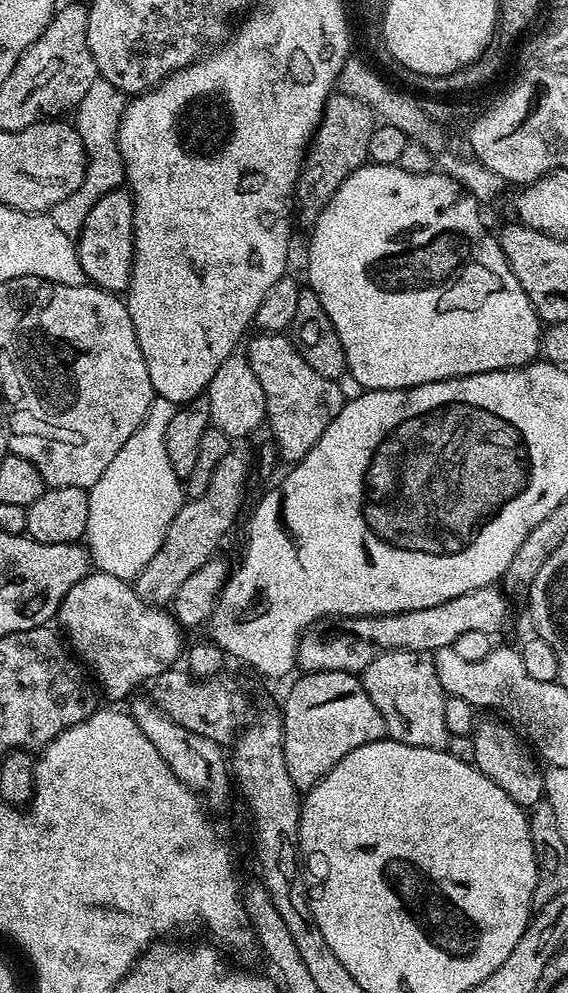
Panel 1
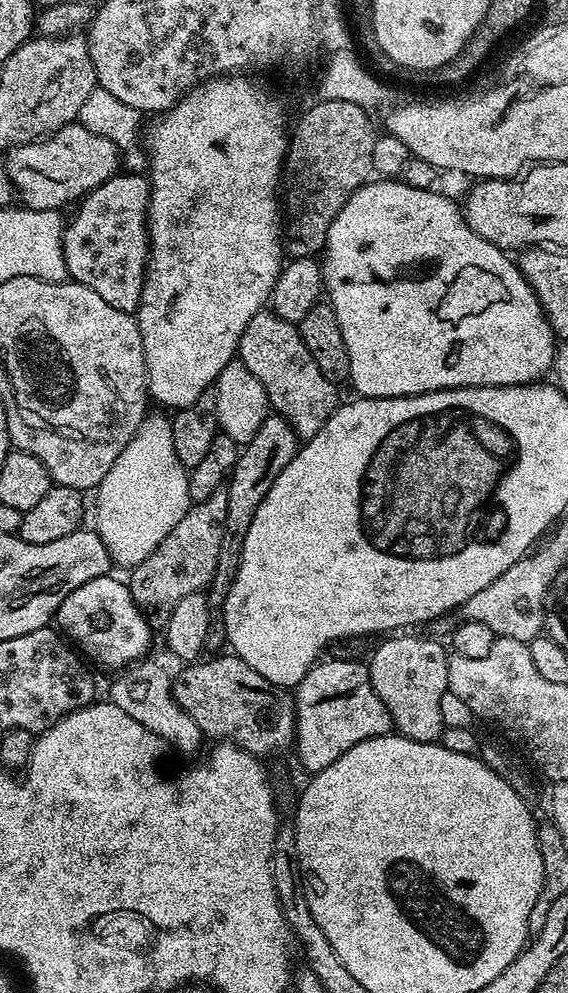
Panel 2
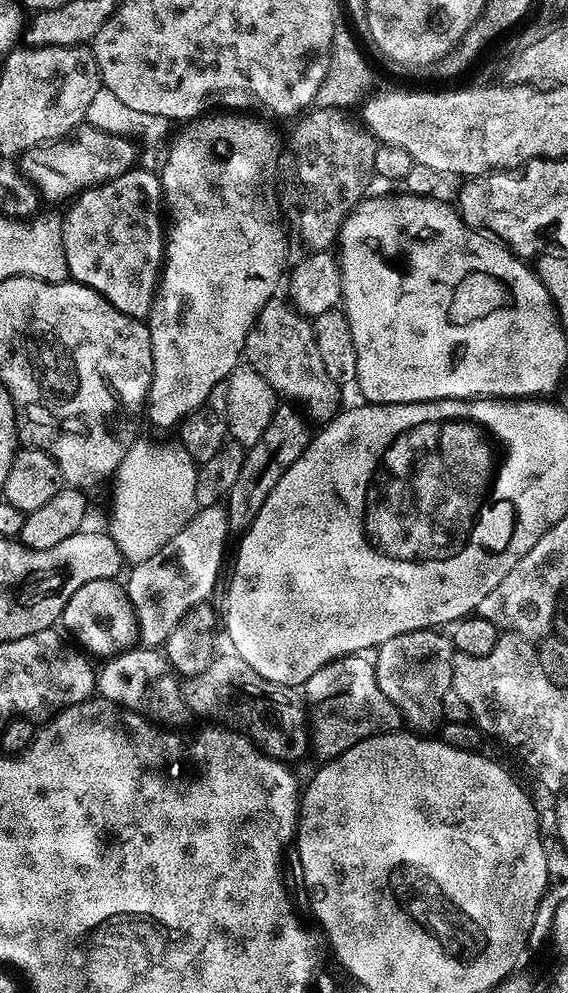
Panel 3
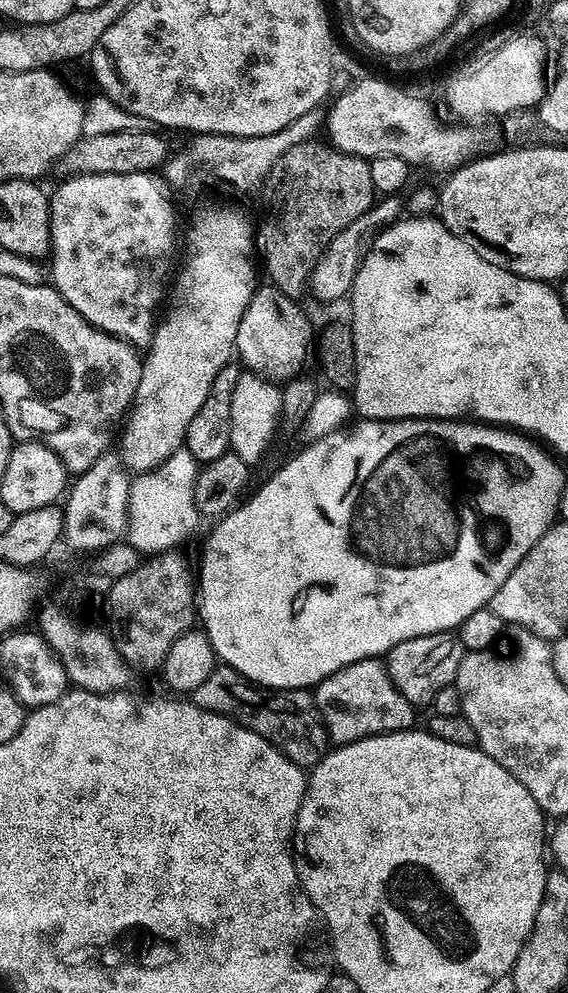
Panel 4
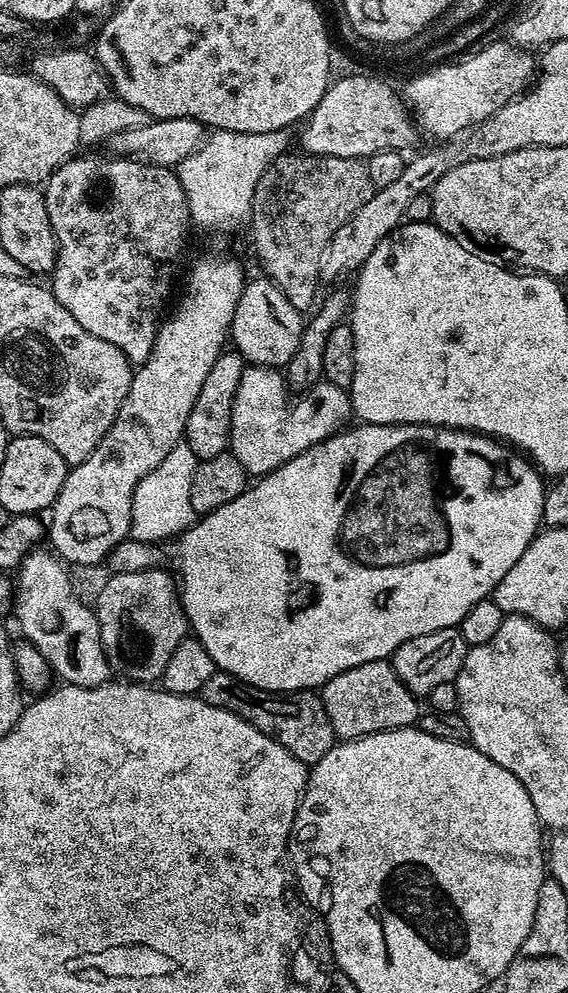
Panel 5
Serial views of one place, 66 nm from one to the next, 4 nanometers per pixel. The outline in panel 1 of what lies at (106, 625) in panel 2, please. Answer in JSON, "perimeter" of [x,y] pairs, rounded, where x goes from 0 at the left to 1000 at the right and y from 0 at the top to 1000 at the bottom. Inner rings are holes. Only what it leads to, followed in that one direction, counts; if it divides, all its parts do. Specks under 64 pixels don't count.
{"perimeter":[[[158,576],[127,590],[99,620],[121,640],[121,648],[129,649],[125,652],[162,673],[180,693],[232,685],[232,694],[241,694],[254,686],[294,677],[324,655],[322,633],[298,615],[255,607],[227,585],[185,576]],[[204,665],[218,665],[218,669],[204,669]]]}

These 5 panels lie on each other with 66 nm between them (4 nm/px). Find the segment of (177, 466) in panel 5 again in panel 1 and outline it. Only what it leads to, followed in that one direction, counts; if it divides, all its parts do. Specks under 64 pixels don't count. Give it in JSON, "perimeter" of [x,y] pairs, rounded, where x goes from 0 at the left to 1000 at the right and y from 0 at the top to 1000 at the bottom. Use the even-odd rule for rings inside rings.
{"perimeter":[[[283,399],[269,401],[264,405],[264,413],[250,425],[250,429],[243,429],[243,433],[236,433],[236,437],[229,437],[229,441],[215,449],[215,453],[208,453],[208,458],[194,464],[194,469],[187,469],[180,481],[173,481],[173,485],[165,485],[165,489],[153,492],[155,534],[151,537],[151,551],[155,553],[155,559],[160,567],[174,575],[199,579],[201,582],[227,586],[238,585],[239,580],[250,574],[250,570],[257,570],[257,566],[264,566],[264,562],[271,562],[271,558],[278,558],[278,550],[285,550],[285,542],[292,542],[292,534],[299,534],[299,526],[306,526],[306,518],[313,518],[317,511],[327,507],[327,491],[320,486],[320,480],[306,477],[306,471],[299,469],[299,461],[292,458],[292,429],[299,429],[299,421],[306,421],[310,413],[312,408],[303,407],[292,401],[285,401]]]}

